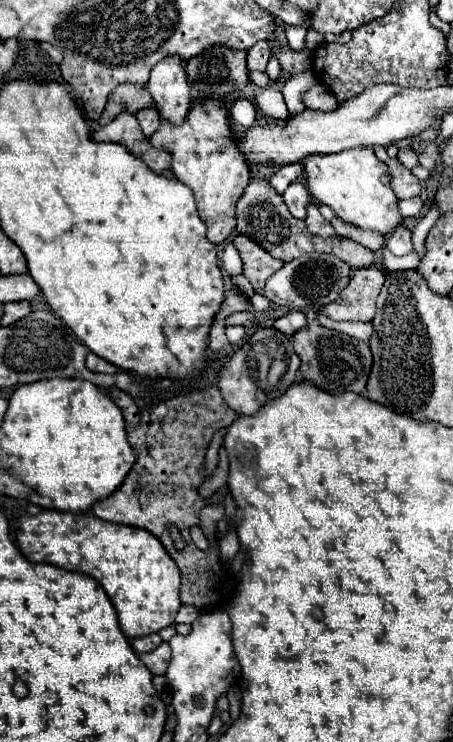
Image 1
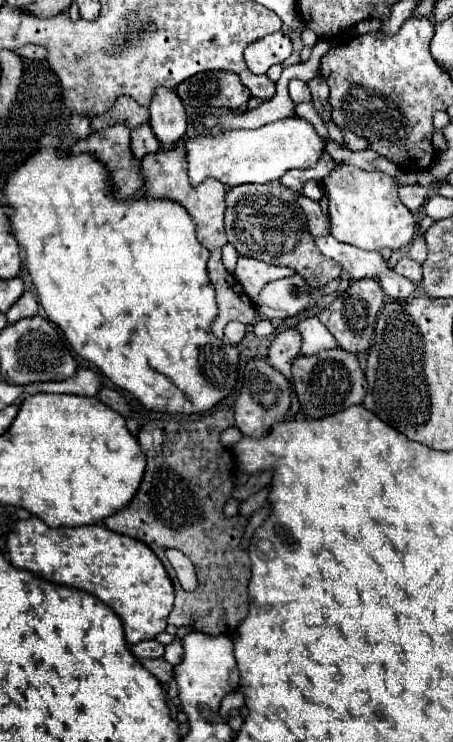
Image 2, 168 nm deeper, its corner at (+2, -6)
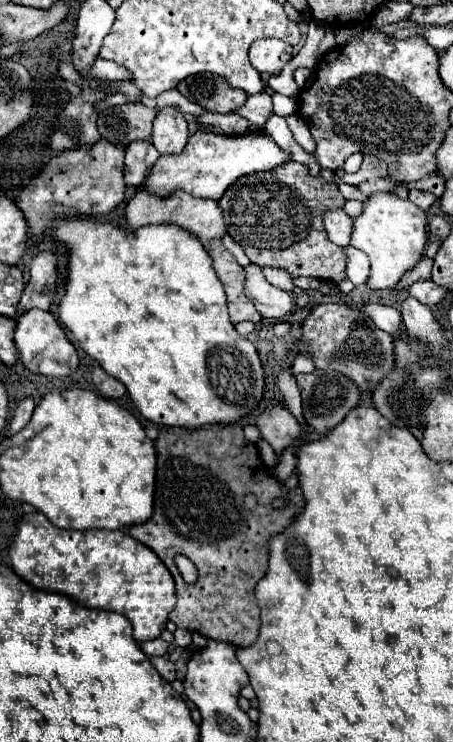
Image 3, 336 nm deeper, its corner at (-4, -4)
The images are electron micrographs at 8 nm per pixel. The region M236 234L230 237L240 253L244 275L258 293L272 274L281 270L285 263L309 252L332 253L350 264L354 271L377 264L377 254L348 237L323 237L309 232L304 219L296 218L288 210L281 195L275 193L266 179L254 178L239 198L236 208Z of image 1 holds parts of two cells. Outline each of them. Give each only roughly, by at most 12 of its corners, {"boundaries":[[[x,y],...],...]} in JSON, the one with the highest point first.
{"boundaries":[[[266,179],[239,198],[236,234],[284,263],[332,253],[354,271],[377,254],[348,237],[309,232]],[[245,234],[230,240],[240,253],[242,275],[262,293],[285,263]]]}

